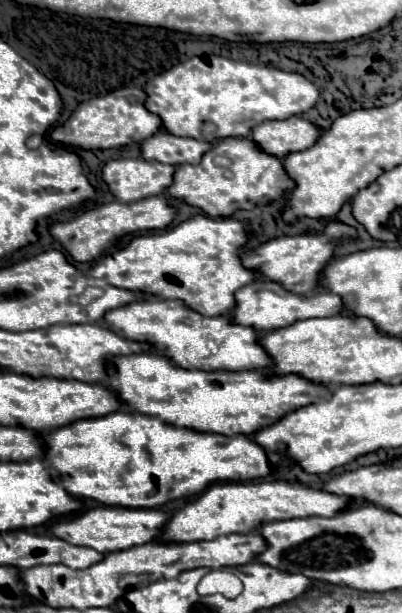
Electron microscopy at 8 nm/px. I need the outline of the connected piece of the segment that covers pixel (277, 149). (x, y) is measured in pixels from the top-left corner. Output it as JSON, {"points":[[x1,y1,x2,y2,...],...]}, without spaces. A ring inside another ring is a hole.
{"points":[[289,117,285,121,263,121,253,127,251,141,277,159,283,159,287,153,309,149,319,137,319,129,301,117]]}

